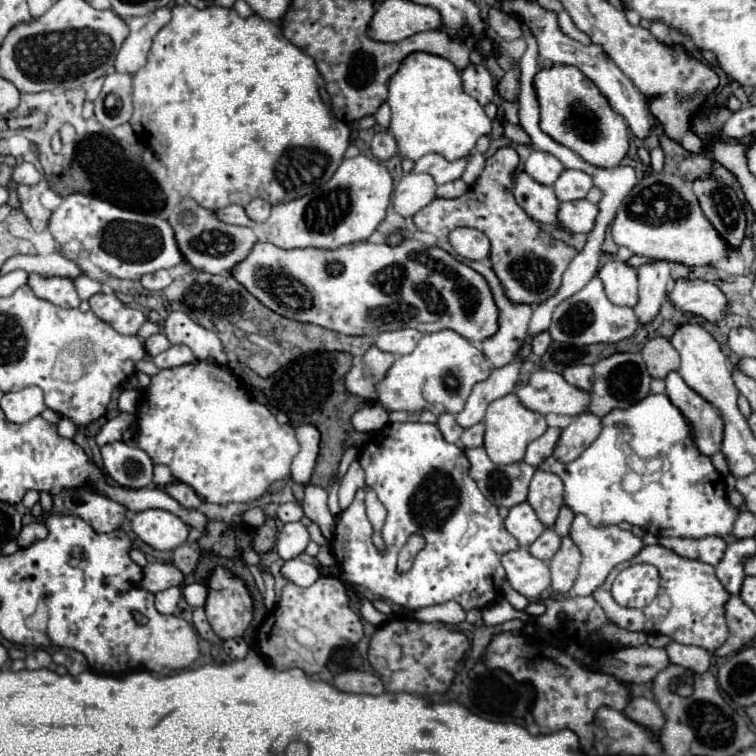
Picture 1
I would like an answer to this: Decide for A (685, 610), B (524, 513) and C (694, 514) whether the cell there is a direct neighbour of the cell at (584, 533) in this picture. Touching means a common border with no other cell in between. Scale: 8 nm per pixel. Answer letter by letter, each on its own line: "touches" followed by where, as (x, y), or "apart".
A: touches (615, 566)
B: apart
C: touches (592, 523)

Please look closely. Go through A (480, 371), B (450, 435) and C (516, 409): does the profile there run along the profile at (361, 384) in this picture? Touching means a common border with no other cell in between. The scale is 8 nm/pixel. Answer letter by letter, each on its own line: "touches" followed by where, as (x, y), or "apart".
A: touches (381, 379)
B: apart
C: apart

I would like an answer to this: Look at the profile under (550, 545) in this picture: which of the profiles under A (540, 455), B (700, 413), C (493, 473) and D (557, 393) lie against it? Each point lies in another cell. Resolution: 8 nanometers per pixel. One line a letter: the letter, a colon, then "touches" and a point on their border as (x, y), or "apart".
A: apart
B: apart
C: apart
D: apart

